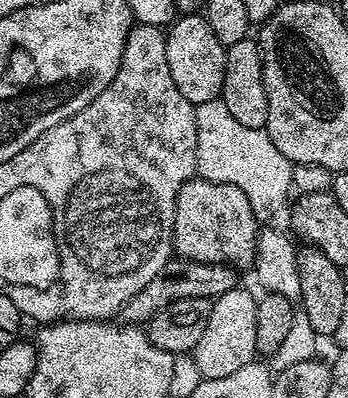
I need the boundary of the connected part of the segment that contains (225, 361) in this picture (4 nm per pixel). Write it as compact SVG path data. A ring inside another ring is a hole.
M235 287L224 295L213 298L212 315L208 315L208 327L204 327L204 335L200 343L192 351L194 362L205 379L224 379L224 375L232 375L232 371L240 371L248 362L255 360L256 347L256 307L255 294L250 294L243 287Z

